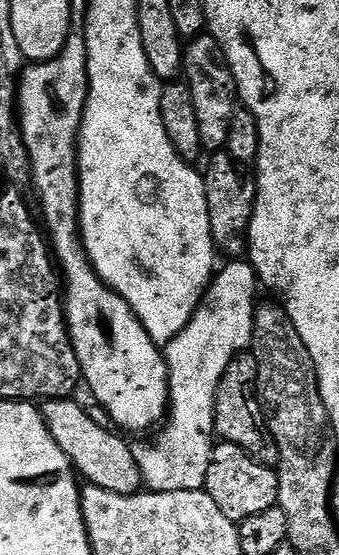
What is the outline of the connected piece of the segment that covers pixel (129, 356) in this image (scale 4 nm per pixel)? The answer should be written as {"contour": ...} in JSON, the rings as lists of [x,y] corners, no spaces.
{"contour":[[[73,33],[65,41],[61,53],[44,63],[31,63],[22,68],[21,74],[17,79],[17,122],[19,124],[19,134],[23,136],[23,144],[27,150],[27,157],[31,162],[31,187],[33,191],[39,194],[39,203],[43,206],[43,219],[47,222],[47,231],[51,234],[49,237],[50,246],[53,248],[54,258],[57,260],[57,267],[63,270],[63,275],[67,278],[67,299],[65,295],[65,322],[67,333],[71,336],[71,344],[77,353],[77,361],[81,372],[82,382],[87,383],[89,390],[95,394],[95,399],[101,406],[107,410],[107,415],[116,423],[114,426],[120,432],[127,431],[147,431],[150,427],[158,428],[164,422],[165,416],[169,410],[169,396],[167,394],[167,360],[161,354],[160,348],[151,340],[149,333],[143,327],[143,323],[135,316],[130,305],[119,296],[116,291],[106,287],[98,275],[91,267],[91,262],[87,260],[87,254],[83,252],[83,241],[79,238],[79,177],[77,174],[77,144],[79,141],[79,126],[83,120],[83,106],[87,100],[87,41],[82,34]]]}

